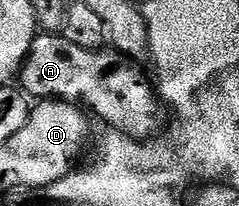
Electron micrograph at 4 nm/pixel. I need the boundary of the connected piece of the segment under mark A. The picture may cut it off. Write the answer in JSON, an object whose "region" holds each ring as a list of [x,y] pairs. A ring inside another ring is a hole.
{"region":[[[40,32],[37,33],[36,38],[32,42],[32,46],[28,49],[28,54],[24,58],[24,65],[20,67],[20,73],[18,75],[18,86],[21,91],[29,99],[32,100],[55,100],[58,102],[71,102],[73,104],[83,104],[93,115],[97,114],[98,117],[101,118],[104,122],[109,122],[110,125],[113,126],[116,130],[121,130],[123,137],[128,140],[144,140],[149,136],[155,135],[157,133],[156,130],[156,121],[159,120],[160,114],[156,111],[156,106],[158,107],[158,96],[156,92],[153,90],[151,85],[148,86],[144,83],[144,78],[140,75],[139,65],[136,64],[124,64],[128,66],[120,66],[120,62],[122,63],[121,55],[117,54],[115,50],[111,48],[101,48],[98,50],[87,50],[86,48],[78,48],[78,44],[70,44],[70,40],[66,40],[59,33],[56,32]]]}

